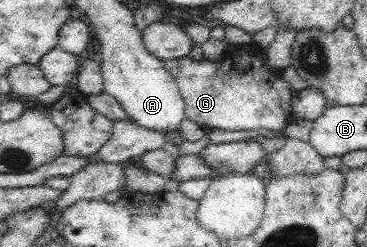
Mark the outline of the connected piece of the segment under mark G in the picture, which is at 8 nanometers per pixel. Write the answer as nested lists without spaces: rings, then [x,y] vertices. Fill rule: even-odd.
[[[229,44],[219,60],[202,57],[195,60],[190,56],[164,61],[164,68],[172,74],[177,82],[180,94],[185,102],[186,119],[199,124],[205,130],[215,128],[228,132],[256,131],[266,129],[275,132],[275,137],[281,139],[281,133],[295,119],[290,109],[290,103],[295,96],[292,86],[282,76],[283,68],[270,67],[266,63],[266,49],[255,44]]]

